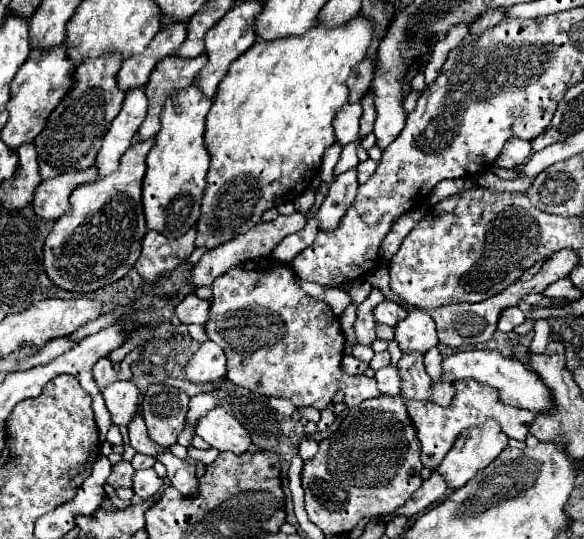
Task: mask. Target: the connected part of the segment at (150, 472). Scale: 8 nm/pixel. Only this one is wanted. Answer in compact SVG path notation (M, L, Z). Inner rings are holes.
M154 468L138 470L134 474L134 494L138 494L144 500L152 498L160 490L160 486L162 486L162 478L156 474Z

